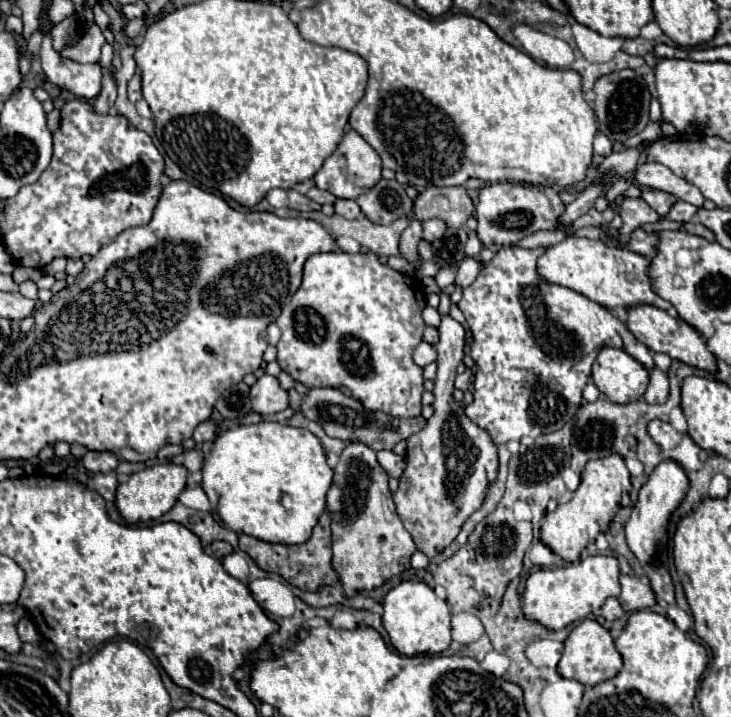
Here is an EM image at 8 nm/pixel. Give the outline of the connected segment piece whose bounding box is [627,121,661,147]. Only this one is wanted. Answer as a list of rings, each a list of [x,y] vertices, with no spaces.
[[[651,121],[647,127],[645,127],[645,131],[643,133],[639,133],[639,135],[635,135],[635,137],[631,137],[629,139],[629,145],[627,147],[635,147],[635,145],[639,145],[639,143],[643,143],[643,141],[655,141],[655,139],[659,139],[661,137],[661,123],[657,123],[657,121]]]

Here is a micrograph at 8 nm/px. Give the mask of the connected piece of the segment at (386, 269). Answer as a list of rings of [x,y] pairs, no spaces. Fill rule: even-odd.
[[[317,253],[311,255],[305,261],[305,273],[303,273],[303,283],[293,295],[293,299],[283,307],[277,325],[281,329],[281,339],[277,343],[277,361],[283,371],[287,371],[295,381],[307,385],[307,387],[347,387],[351,391],[351,397],[361,401],[367,409],[371,411],[385,411],[393,417],[417,417],[421,415],[421,395],[423,395],[423,369],[417,367],[411,359],[413,349],[421,343],[425,323],[421,319],[421,307],[425,305],[421,293],[409,283],[409,279],[403,273],[397,273],[389,265],[381,265],[373,253]]]

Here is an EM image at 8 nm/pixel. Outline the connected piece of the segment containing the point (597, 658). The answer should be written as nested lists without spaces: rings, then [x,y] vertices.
[[[585,619],[565,639],[565,651],[563,651],[563,657],[559,661],[557,671],[561,677],[575,679],[583,685],[593,687],[593,685],[599,685],[611,677],[615,677],[621,671],[621,667],[623,667],[623,659],[613,645],[611,633],[595,619]]]

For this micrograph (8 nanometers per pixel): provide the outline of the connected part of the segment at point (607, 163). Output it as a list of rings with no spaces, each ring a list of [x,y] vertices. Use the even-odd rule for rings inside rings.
[[[627,149],[623,153],[611,153],[599,165],[599,175],[607,169],[619,169],[619,177],[627,175],[627,173],[633,173],[635,167],[637,167],[637,159],[639,159],[639,149]]]

